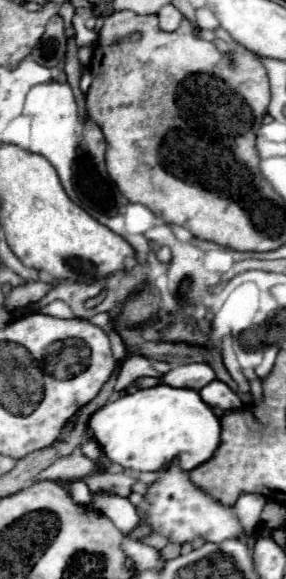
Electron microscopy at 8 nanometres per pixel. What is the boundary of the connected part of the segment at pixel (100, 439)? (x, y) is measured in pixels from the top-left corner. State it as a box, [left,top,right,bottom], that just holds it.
[86,385,220,473]

